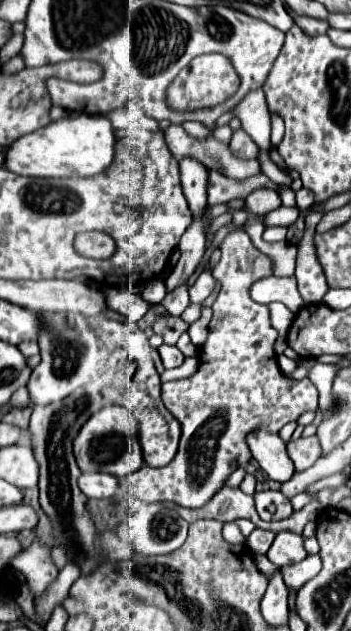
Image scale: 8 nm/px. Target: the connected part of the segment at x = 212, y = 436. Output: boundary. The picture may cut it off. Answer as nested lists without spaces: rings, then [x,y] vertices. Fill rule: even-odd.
[[[233,227],[229,235],[221,241],[221,261],[213,269],[213,275],[221,281],[221,291],[213,303],[213,319],[209,323],[207,341],[199,347],[199,369],[187,379],[167,381],[161,385],[161,399],[183,429],[179,451],[169,465],[159,469],[141,467],[125,479],[127,489],[147,503],[175,501],[177,505],[191,509],[203,507],[223,487],[223,481],[229,473],[237,469],[237,465],[247,465],[251,461],[245,441],[247,433],[255,429],[267,429],[271,433],[277,433],[283,425],[297,421],[301,413],[317,411],[319,393],[309,377],[295,381],[283,375],[279,369],[277,353],[273,349],[277,331],[269,323],[269,307],[259,305],[249,297],[249,287],[253,285],[253,281],[271,275],[269,257],[253,245],[243,229]]]

